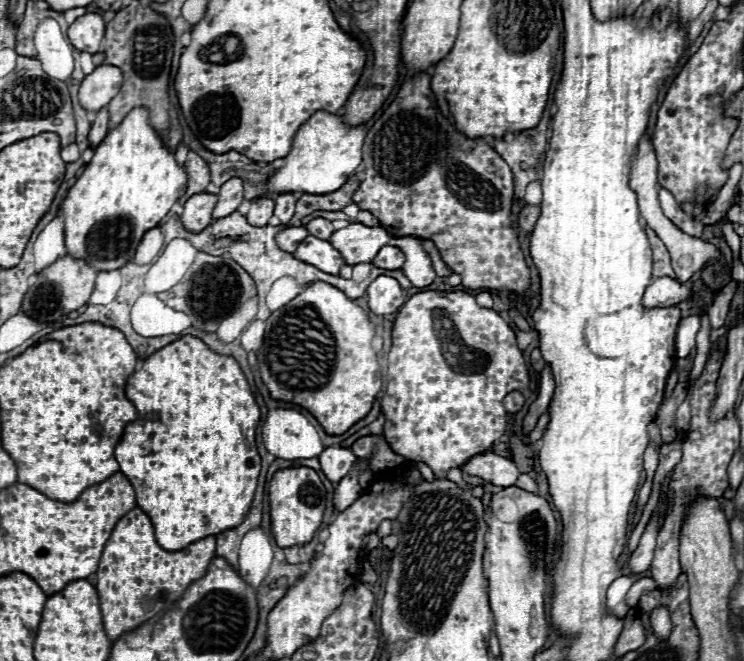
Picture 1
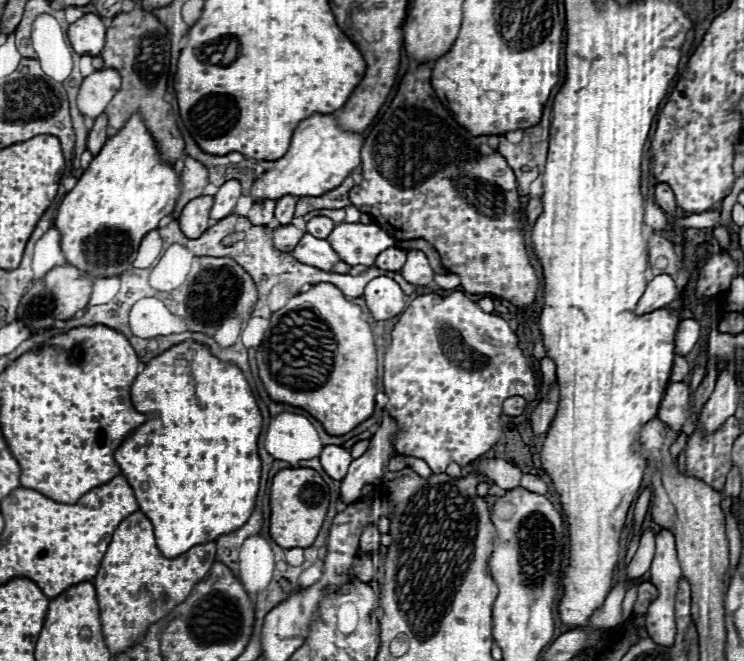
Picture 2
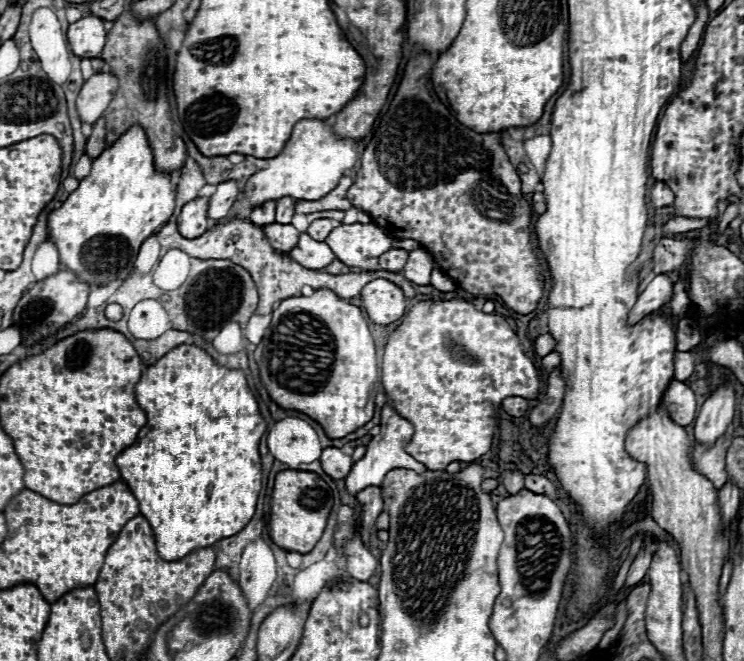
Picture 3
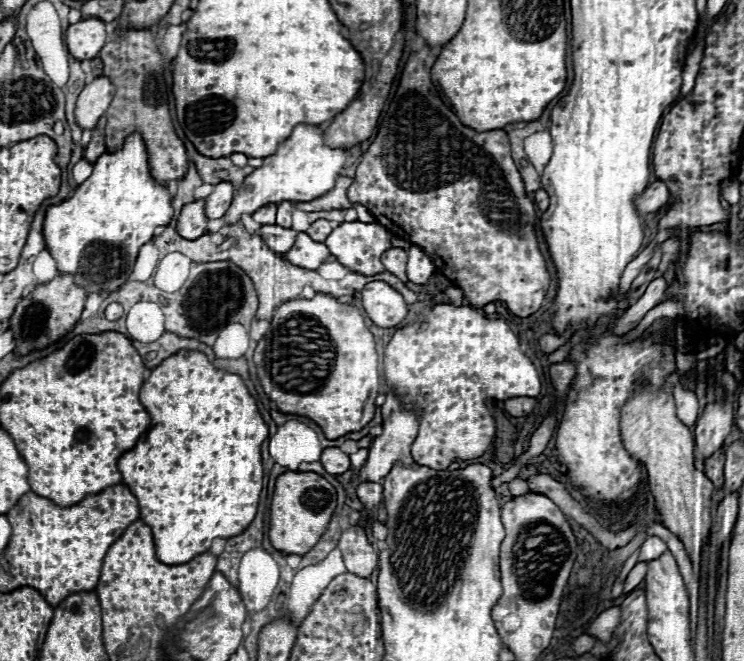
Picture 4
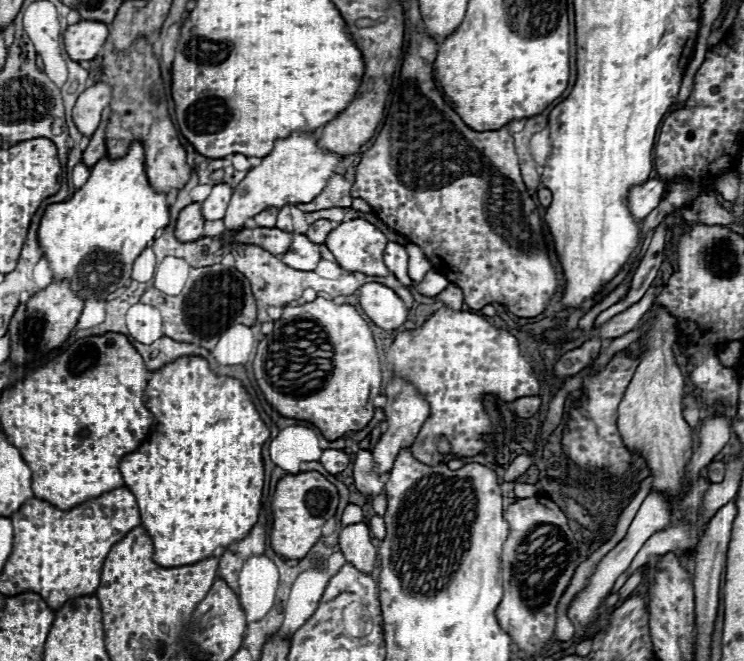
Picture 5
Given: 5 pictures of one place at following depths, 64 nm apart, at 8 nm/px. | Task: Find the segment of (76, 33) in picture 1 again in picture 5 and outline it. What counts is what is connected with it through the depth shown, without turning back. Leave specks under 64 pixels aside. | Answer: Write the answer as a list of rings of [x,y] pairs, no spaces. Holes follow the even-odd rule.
[[[82,20],[78,24],[72,24],[64,32],[64,46],[70,56],[70,60],[82,62],[82,60],[92,60],[100,46],[108,38],[108,28],[104,22],[96,20]]]

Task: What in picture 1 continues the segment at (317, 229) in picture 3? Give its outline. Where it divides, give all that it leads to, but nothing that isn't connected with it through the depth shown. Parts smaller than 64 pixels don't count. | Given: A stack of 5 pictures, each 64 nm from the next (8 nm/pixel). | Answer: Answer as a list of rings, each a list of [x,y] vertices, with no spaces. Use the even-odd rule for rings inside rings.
[[[314,218],[306,224],[306,230],[312,234],[312,236],[320,236],[322,240],[328,240],[328,236],[332,236],[334,232],[334,226],[330,220],[326,218]]]

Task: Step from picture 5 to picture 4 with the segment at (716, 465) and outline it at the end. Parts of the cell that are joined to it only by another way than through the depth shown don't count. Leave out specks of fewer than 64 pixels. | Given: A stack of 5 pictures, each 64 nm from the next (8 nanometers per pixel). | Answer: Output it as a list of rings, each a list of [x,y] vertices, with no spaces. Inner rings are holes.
[[[718,450],[714,456],[710,456],[710,458],[704,462],[704,474],[714,482],[716,488],[720,488],[720,486],[724,484],[722,468],[724,468],[724,452],[722,452],[722,450]]]

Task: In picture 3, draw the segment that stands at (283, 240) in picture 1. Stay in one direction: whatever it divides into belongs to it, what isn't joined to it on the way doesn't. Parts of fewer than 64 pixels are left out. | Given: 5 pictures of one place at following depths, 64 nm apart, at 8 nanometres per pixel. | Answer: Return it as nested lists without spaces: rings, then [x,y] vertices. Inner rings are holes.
[[[274,222],[274,224],[268,224],[268,228],[262,228],[262,230],[264,230],[268,242],[272,244],[272,248],[280,250],[280,252],[290,252],[296,246],[296,240],[300,236],[300,232],[292,224],[284,226],[284,224]]]

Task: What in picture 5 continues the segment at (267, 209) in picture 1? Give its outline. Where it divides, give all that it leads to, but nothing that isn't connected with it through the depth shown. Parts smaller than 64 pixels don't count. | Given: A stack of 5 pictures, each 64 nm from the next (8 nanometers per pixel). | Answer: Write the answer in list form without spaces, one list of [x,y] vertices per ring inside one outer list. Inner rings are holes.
[[[268,208],[268,212],[260,212],[260,216],[254,216],[258,226],[264,228],[274,228],[276,226],[276,216],[278,216],[278,208]]]

